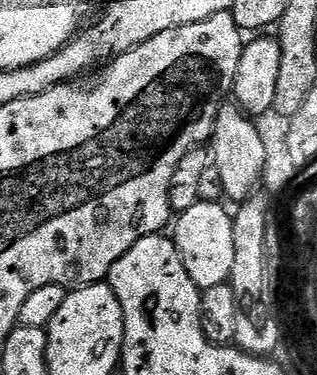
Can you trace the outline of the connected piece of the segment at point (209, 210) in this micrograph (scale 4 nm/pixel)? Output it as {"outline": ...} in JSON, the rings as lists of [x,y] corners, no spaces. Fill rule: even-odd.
{"outline":[[[208,201],[191,205],[191,209],[176,216],[171,238],[179,249],[191,281],[195,281],[195,285],[200,287],[202,292],[215,285],[230,282],[235,264],[234,216],[230,212],[228,215],[219,204]]]}

